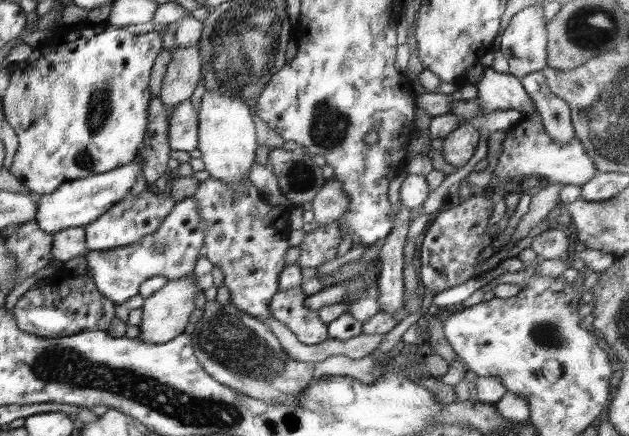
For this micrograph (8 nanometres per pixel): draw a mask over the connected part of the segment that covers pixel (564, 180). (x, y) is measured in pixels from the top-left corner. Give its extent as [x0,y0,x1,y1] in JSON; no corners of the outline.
[492,114,597,187]

